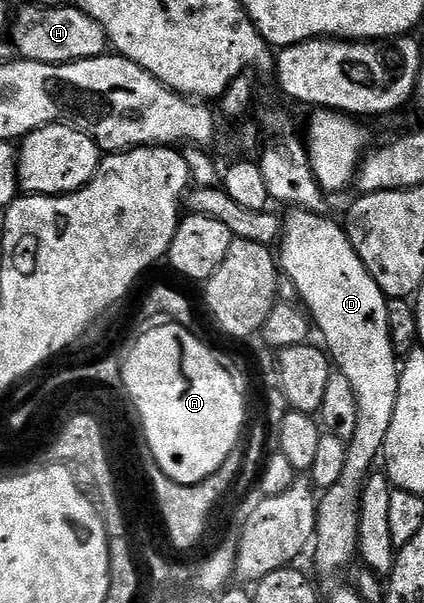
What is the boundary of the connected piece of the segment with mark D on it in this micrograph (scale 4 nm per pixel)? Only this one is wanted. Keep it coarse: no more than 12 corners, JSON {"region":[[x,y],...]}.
{"region":[[291,210],[277,263],[357,394],[318,497],[315,564],[359,551],[359,496],[397,410],[389,297],[327,214]]}

